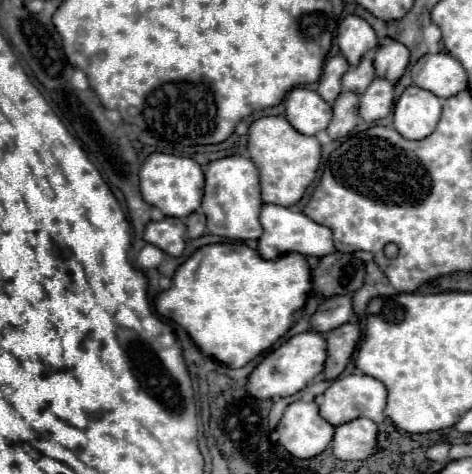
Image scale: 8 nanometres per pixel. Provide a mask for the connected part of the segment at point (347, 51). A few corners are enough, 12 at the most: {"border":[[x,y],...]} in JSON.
{"border":[[358,16],[340,22],[336,40],[350,66],[378,44]]}

